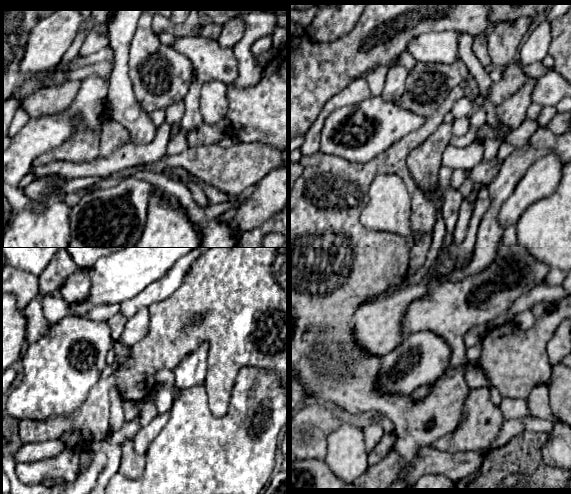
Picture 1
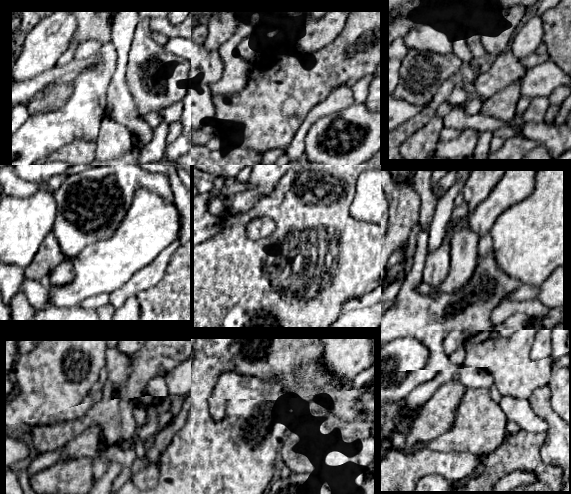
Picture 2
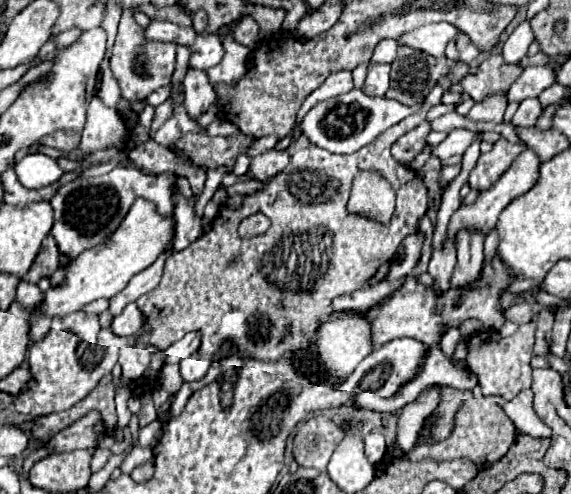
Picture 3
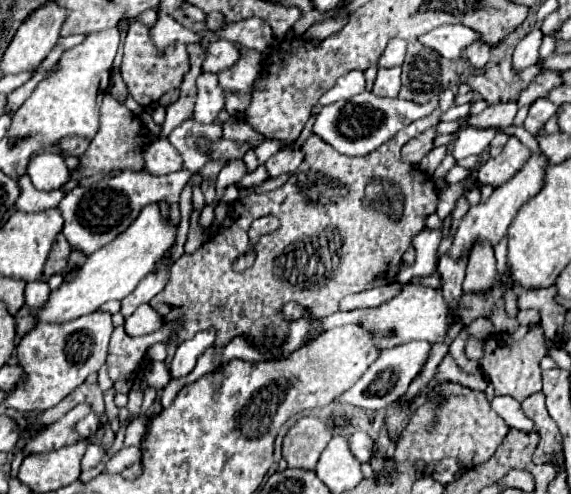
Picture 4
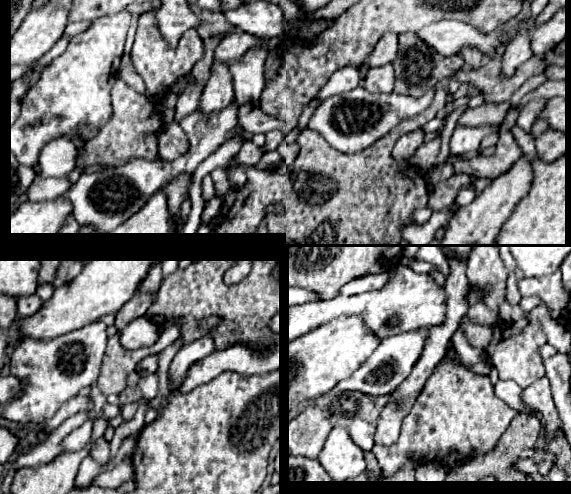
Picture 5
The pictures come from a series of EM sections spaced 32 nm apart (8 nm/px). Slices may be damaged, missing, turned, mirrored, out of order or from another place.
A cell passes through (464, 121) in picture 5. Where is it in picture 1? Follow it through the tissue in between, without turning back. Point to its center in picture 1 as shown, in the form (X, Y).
(512, 112)

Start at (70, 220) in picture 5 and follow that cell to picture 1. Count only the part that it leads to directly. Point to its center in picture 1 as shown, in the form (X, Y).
(62, 267)

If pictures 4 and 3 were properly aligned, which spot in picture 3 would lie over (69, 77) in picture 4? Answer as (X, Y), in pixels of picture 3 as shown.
(58, 75)

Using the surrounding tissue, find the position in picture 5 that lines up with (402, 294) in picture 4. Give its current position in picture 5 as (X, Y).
(405, 281)

